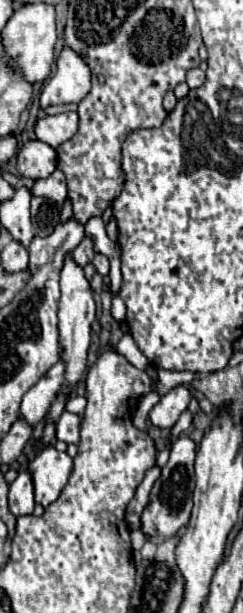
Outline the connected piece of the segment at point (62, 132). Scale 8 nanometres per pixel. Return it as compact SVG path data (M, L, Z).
M63 112L57 116L45 116L37 120L35 134L37 140L49 144L51 148L61 146L77 132L77 112Z

